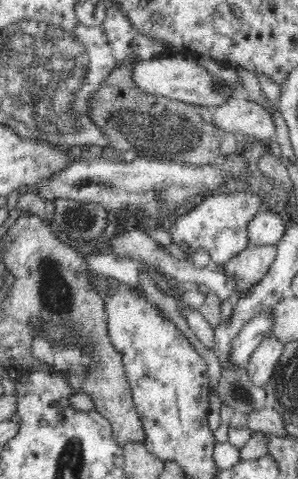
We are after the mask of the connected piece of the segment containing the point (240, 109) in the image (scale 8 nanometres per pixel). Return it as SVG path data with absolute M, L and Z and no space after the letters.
M232 99L212 108L214 124L233 134L248 134L266 143L274 137L270 113L254 101Z

